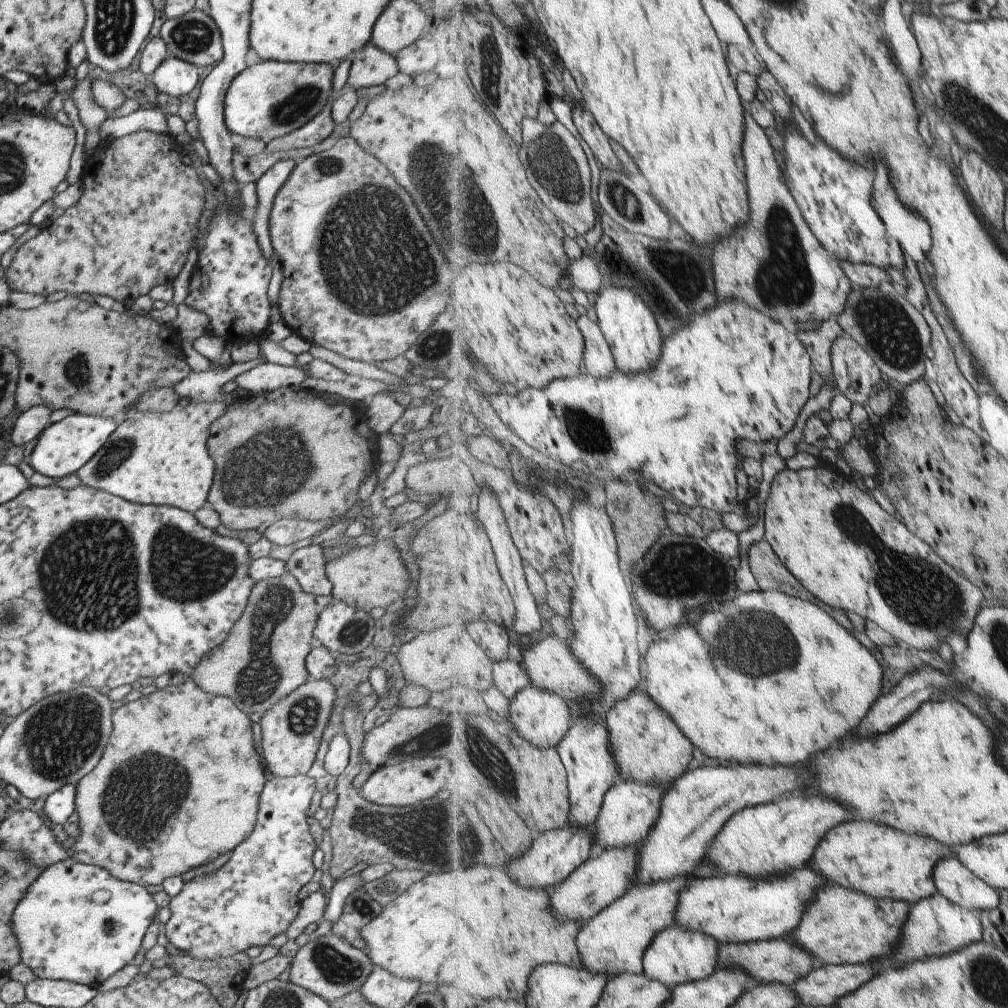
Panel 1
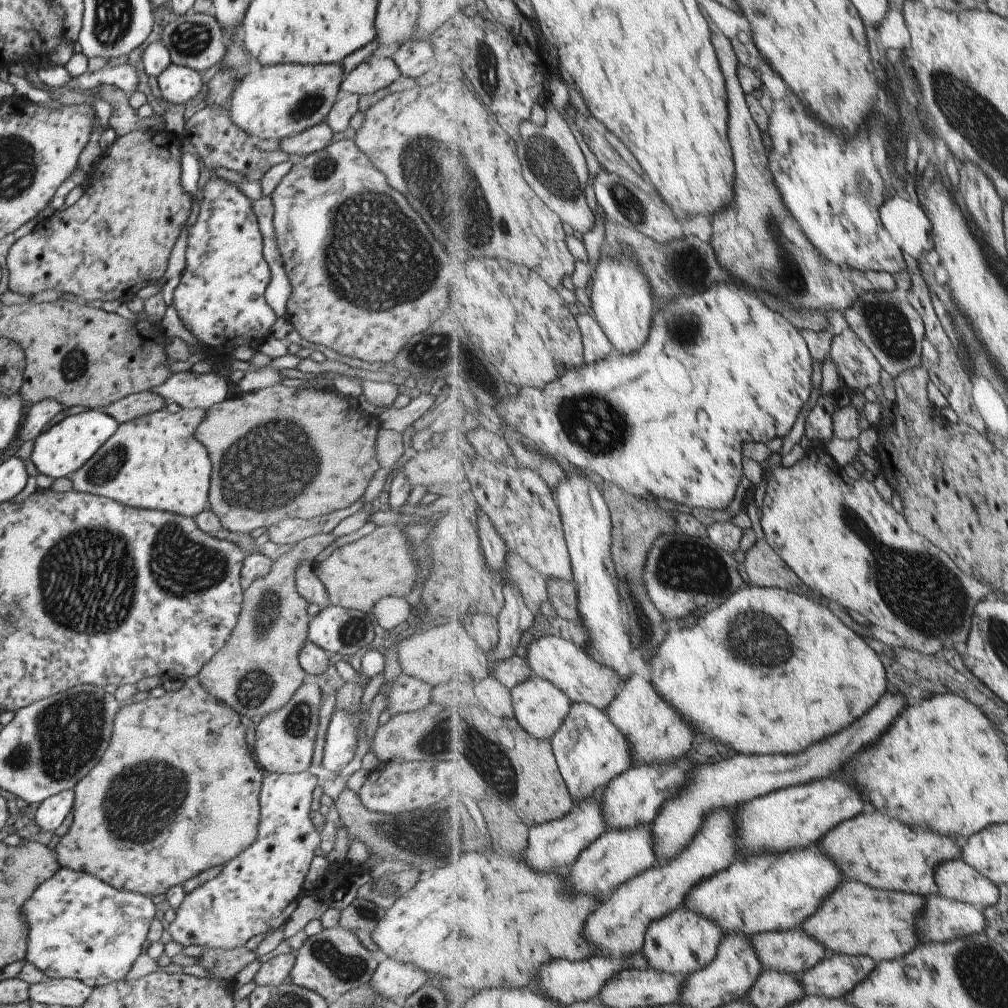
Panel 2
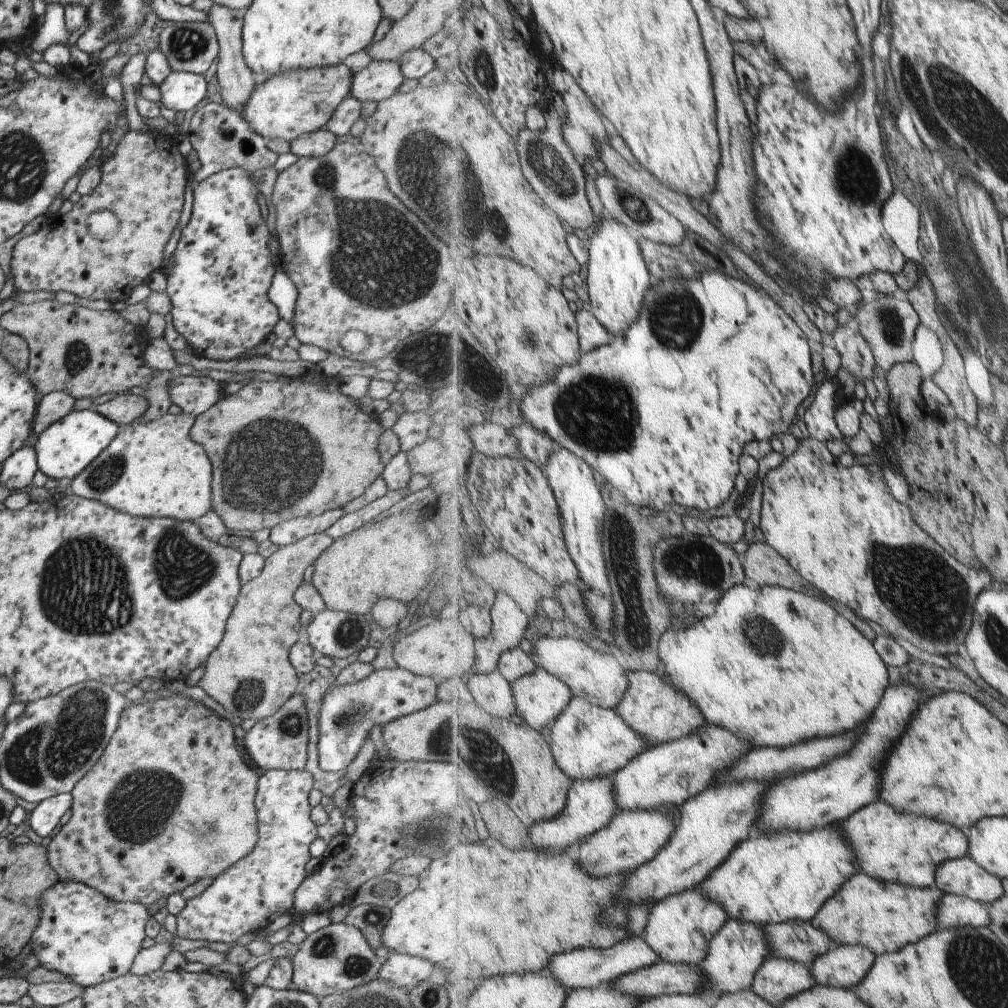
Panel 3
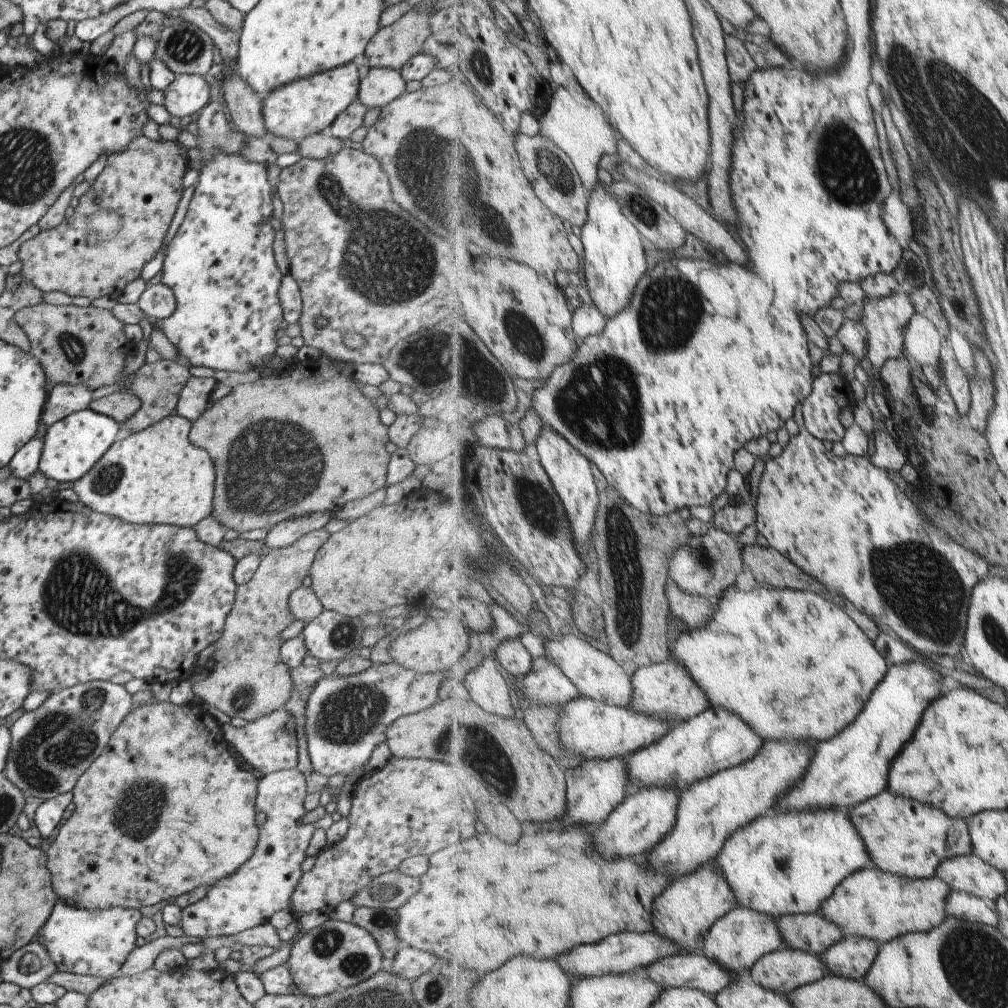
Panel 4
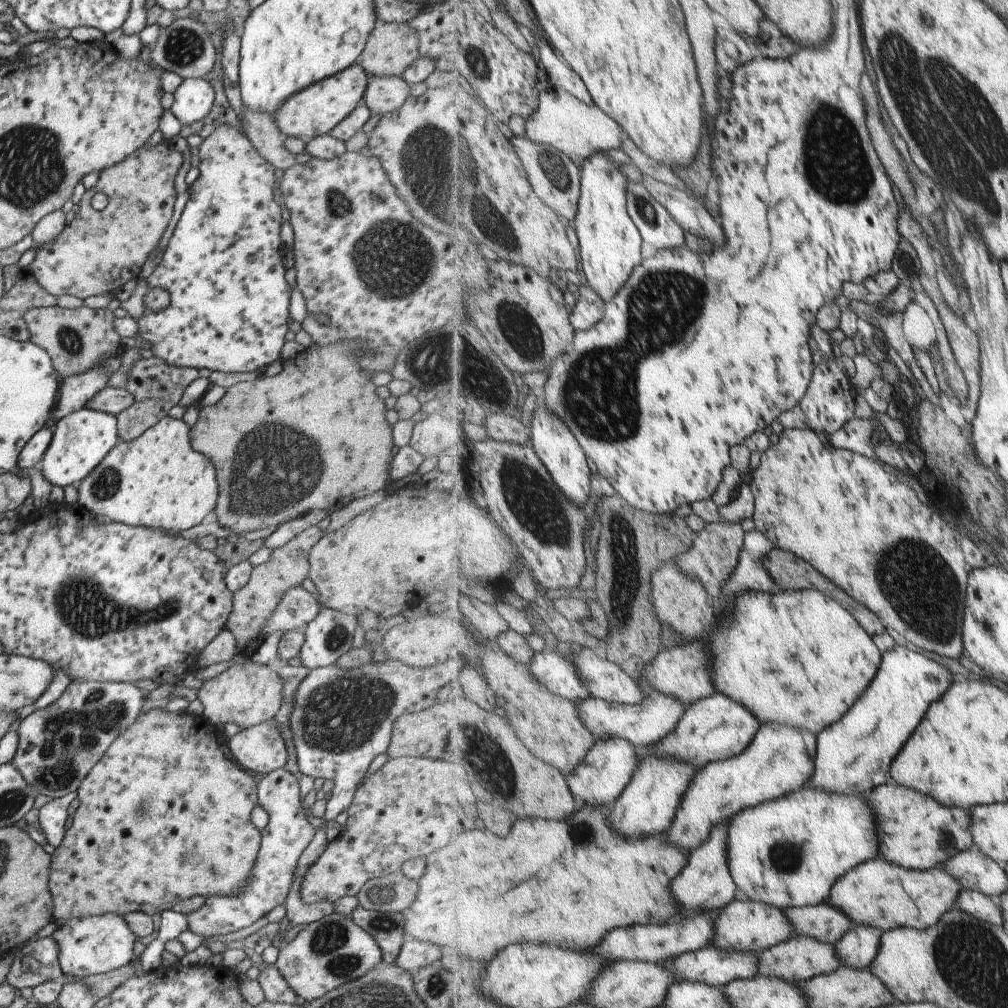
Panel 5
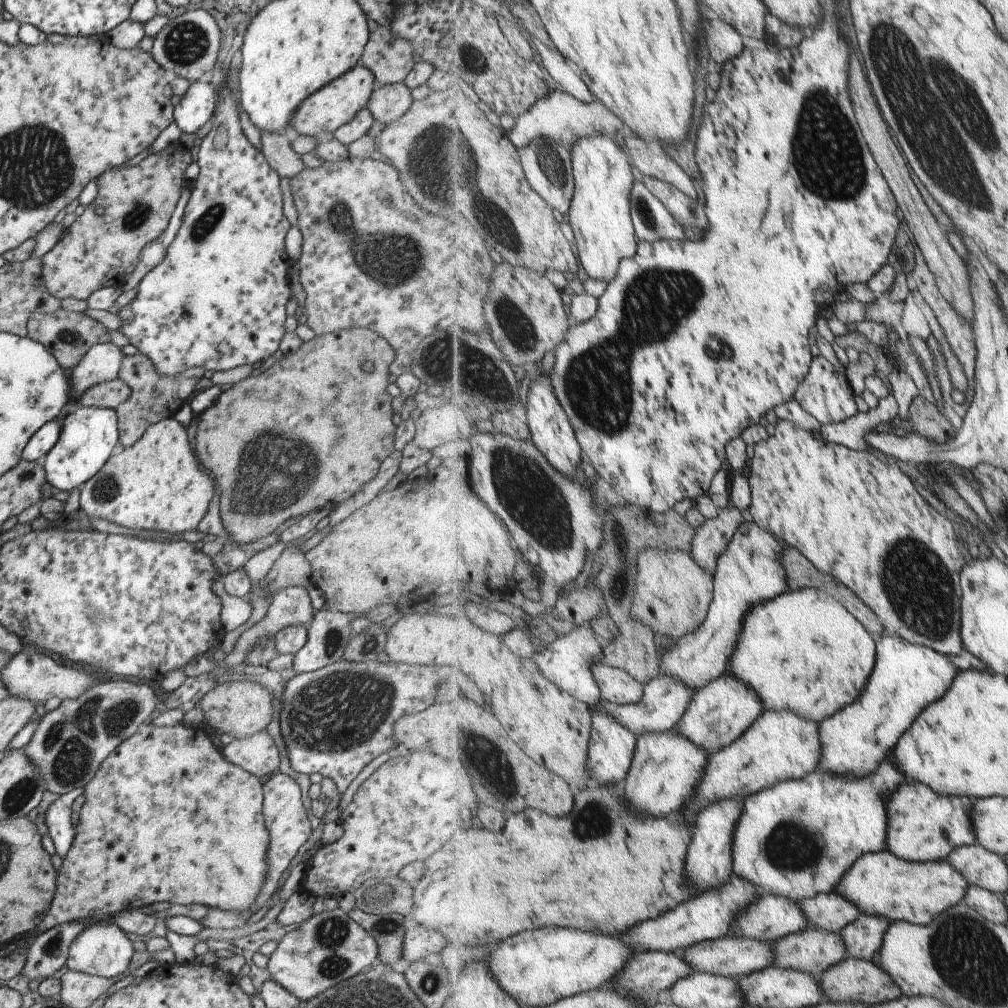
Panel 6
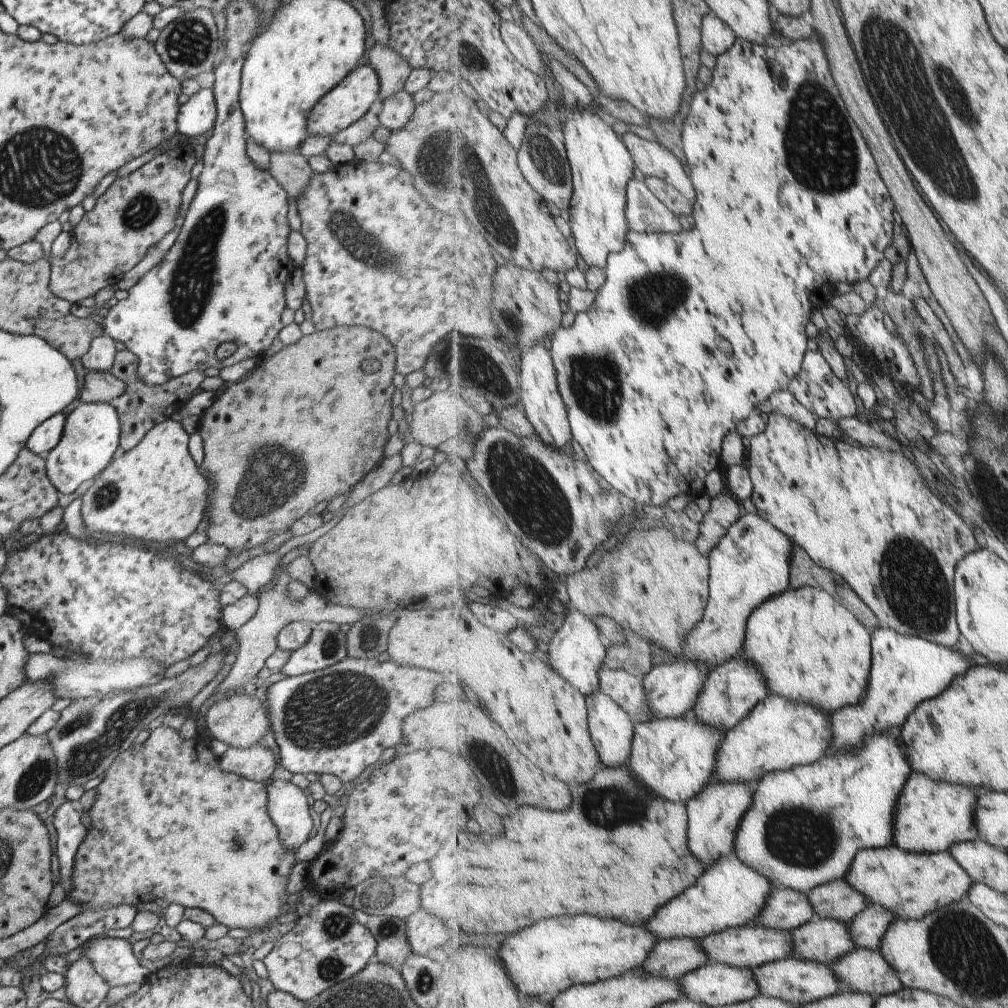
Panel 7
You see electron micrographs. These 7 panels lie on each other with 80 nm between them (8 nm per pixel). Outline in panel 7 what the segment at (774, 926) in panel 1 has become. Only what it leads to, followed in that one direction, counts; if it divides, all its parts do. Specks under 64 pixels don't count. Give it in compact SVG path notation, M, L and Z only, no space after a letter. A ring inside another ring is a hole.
M887 732L883 736L869 736L865 748L855 750L855 754L839 752L833 756L823 756L813 766L766 774L753 786L754 801L738 828L734 853L755 871L770 879L774 887L785 887L807 894L821 885L845 879L855 857L863 849L880 849L893 844L893 818L899 800L897 796L903 792L911 772L913 770L905 760L901 746L897 746L895 734ZM793 794L803 796L801 806L809 808L811 814L819 814L819 824L795 806Z

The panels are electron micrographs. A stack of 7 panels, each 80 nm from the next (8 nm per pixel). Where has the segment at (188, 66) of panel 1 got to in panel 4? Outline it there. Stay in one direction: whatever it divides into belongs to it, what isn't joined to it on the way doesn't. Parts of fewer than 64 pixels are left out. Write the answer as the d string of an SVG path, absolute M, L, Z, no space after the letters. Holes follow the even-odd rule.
M194 74L175 75L162 90L163 106L168 114L195 116L203 105L209 102L210 86L202 76Z

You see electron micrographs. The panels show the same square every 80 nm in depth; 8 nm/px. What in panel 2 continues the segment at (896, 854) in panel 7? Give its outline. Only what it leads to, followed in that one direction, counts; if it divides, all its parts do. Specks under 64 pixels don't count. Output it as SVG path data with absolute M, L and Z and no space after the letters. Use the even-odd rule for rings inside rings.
M851 880L841 881L837 889L824 898L818 911L800 926L809 937L821 943L829 954L871 957L875 962L891 961L904 957L919 944L916 933L916 920L920 917L926 898L911 893L882 891L865 883Z

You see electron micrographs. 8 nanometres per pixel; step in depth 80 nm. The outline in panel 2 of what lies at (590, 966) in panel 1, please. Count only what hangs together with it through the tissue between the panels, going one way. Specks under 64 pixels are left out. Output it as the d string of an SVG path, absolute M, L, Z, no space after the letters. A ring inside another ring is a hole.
M715 812L715 816L707 818L705 828L699 832L697 840L687 848L687 852L683 852L665 868L651 868L643 872L641 876L627 882L627 886L623 886L623 890L619 890L619 894L615 894L611 902L603 902L603 906L595 914L591 914L583 929L583 936L592 947L600 951L596 954L610 959L634 957L646 945L652 923L673 914L673 910L679 910L685 902L685 896L695 884L729 868L731 862L737 862L737 850L739 848L735 844L735 824L731 812Z

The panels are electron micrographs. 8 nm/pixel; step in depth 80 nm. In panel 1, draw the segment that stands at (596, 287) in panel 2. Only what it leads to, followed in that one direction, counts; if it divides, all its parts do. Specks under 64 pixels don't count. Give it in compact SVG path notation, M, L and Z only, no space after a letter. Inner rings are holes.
M608 287L601 292L593 313L615 353L619 371L628 375L649 371L662 357L664 336L647 303L631 290Z

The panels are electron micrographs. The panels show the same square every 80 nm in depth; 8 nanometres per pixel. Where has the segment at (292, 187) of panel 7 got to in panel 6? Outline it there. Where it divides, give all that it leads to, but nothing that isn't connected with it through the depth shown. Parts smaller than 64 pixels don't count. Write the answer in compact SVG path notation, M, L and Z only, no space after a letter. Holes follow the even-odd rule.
M261 131L259 136L260 153L265 162L279 177L294 177L305 168L300 156L291 150L290 143L275 131Z

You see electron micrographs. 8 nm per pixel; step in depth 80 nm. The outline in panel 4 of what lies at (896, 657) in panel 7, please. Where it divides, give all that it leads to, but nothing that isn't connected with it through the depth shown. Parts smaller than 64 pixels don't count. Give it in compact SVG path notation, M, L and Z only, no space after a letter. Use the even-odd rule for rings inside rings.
M911 661L889 668L879 690L875 690L875 698L867 702L867 710L863 710L857 722L839 734L839 738L821 742L819 764L813 760L809 772L803 776L803 782L797 782L795 788L779 798L781 812L851 808L887 788L893 758L913 738L923 712L935 698L939 698L943 688L942 676L921 662Z

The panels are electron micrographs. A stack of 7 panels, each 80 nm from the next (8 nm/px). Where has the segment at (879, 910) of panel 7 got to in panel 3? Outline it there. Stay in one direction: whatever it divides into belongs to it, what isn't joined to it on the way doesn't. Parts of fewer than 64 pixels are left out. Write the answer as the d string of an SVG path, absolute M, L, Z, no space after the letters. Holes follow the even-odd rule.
M859 945L834 946L810 967L815 986L853 989L869 974L876 957L871 949Z

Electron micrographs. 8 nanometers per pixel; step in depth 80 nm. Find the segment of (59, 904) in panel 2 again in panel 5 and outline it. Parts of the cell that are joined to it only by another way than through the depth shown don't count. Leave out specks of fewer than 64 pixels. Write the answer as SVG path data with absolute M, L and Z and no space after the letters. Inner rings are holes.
M105 913L95 915L94 917L71 917L67 920L57 921L56 924L57 928L55 928L50 937L57 945L59 966L63 973L73 975L74 977L103 974L109 972L109 970L125 966L133 957L131 952L135 937L131 930L129 930L123 915Z

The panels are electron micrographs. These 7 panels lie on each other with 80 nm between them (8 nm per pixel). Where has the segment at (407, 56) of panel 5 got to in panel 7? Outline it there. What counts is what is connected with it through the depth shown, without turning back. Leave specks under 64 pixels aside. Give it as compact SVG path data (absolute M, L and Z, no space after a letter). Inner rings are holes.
M373 43L368 50L367 62L378 78L376 104L404 88L405 79L411 68L396 50L387 45Z

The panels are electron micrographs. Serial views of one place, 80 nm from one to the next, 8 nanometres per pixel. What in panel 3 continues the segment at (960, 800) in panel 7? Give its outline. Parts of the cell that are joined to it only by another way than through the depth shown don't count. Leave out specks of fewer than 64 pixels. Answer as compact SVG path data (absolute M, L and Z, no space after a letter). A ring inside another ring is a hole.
M881 800L863 808L859 814L853 814L841 826L843 830L847 830L847 838L854 844L854 850L858 852L857 874L866 874L886 883L903 883L922 889L937 889L936 877L940 866L945 861L967 857L970 848L969 838L963 830L957 830L949 824L941 824L929 818L899 814Z

